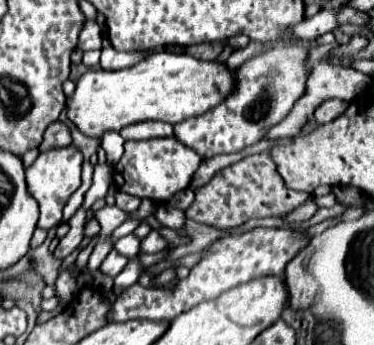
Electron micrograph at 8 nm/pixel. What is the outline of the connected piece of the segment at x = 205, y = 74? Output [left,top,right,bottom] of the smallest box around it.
[67,51,237,137]

